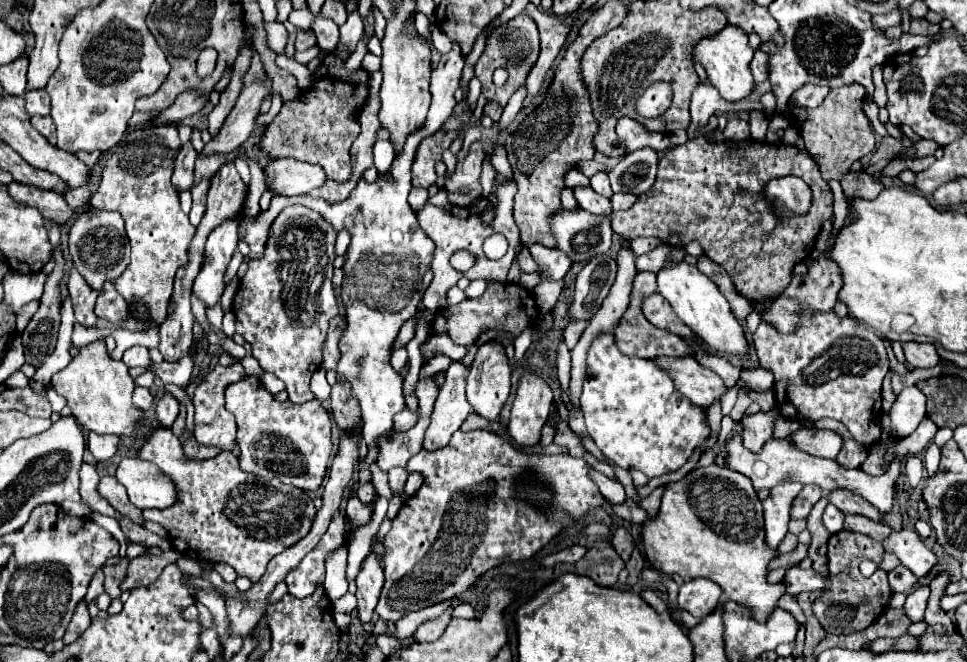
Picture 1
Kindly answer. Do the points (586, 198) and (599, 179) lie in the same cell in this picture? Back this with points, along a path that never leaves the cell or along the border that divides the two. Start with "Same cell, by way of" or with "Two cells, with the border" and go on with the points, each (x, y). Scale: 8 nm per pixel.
Two cells, with the border (590, 185), (593, 188), (593, 191), (596, 191), (598, 194), (601, 194), (602, 196), (605, 196), (606, 198), (610, 199)

